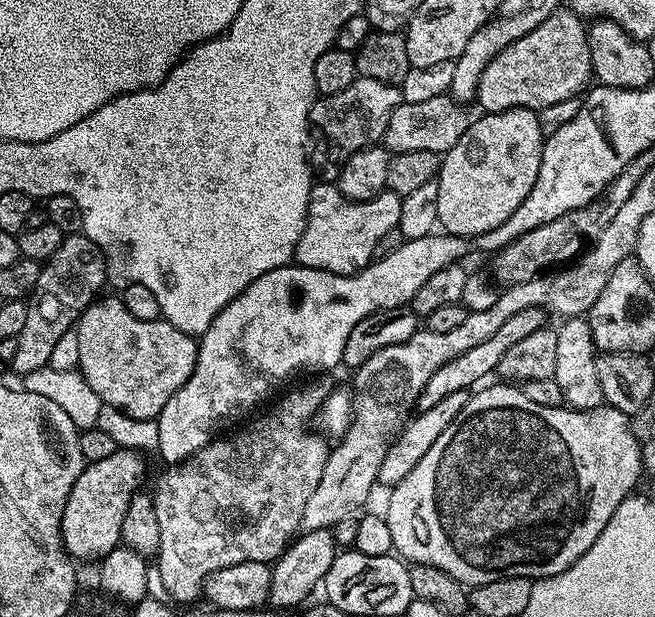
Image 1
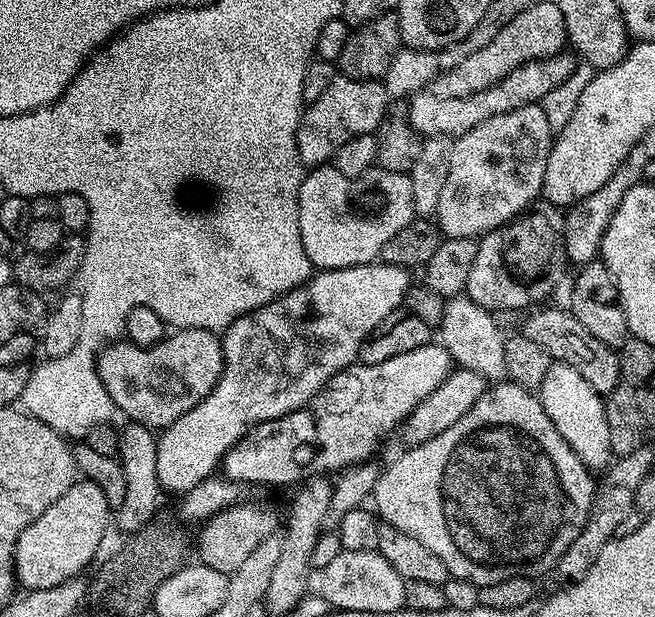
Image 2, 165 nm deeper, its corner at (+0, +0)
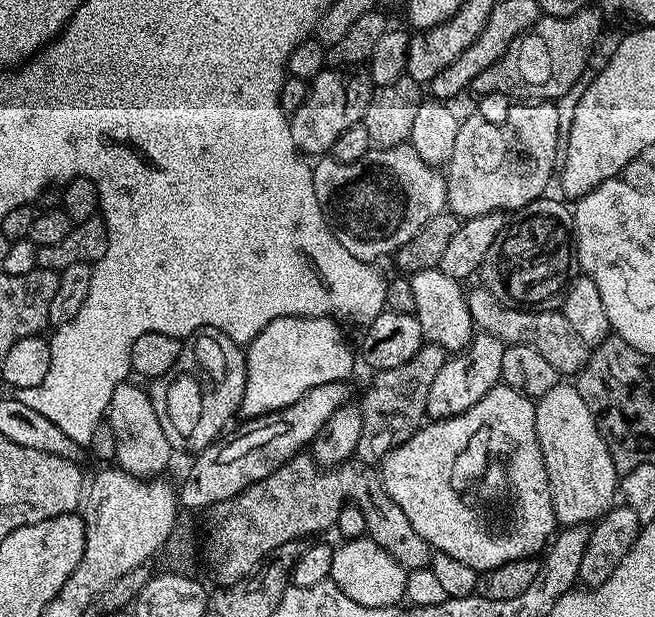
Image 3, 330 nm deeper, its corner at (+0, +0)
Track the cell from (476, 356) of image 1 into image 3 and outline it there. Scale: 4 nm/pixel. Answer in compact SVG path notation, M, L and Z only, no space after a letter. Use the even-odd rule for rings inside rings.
M345 381L326 382L326 386L314 386L298 402L277 412L249 419L237 436L221 438L208 448L203 448L188 468L184 481L178 484L178 500L188 508L206 510L226 498L234 498L254 482L274 474L290 458L301 455L311 445L312 439L326 426L326 420L344 404L349 403L349 385Z

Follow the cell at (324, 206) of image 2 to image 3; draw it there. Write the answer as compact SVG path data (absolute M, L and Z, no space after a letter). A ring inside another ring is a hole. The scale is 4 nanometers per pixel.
M411 143L399 144L393 148L377 148L366 153L358 162L349 164L339 164L331 158L317 159L312 164L312 177L314 178L314 194L318 194L318 206L322 206L322 214L326 218L334 238L338 238L338 242L342 242L342 246L346 246L346 250L350 250L350 254L369 262L376 262L379 256L391 257L395 254L402 246L402 242L410 242L410 238L414 238L414 234L418 234L418 230L422 230L422 226L426 226L426 222L430 222L430 218L434 218L434 214L445 211L448 202L446 182L444 181L445 173L439 167L422 162L422 158L418 158L418 154L412 149Z

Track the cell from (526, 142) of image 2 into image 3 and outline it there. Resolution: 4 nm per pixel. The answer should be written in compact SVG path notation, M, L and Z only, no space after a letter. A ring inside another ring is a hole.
M512 102L509 108L493 116L483 116L478 110L460 122L458 139L454 141L454 154L446 165L447 211L469 220L491 212L507 213L508 208L519 210L530 202L541 199L548 191L548 183L557 171L558 110L552 102Z

